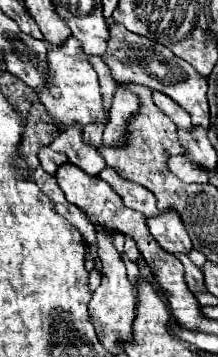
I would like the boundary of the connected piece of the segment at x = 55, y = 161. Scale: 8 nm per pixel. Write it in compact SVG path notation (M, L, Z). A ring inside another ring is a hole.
M41 148L39 160L41 160L41 166L43 166L43 170L45 170L47 174L55 174L61 164L69 164L69 158L67 158L67 156L55 154L51 148Z

